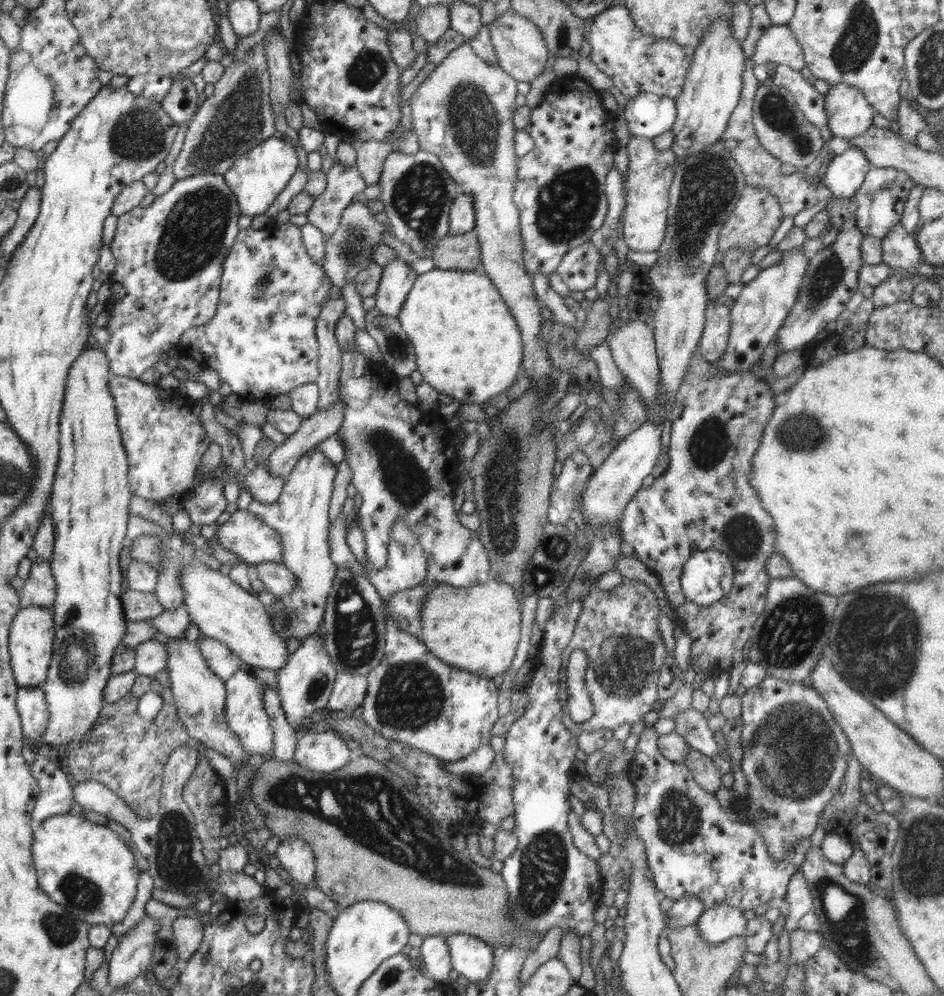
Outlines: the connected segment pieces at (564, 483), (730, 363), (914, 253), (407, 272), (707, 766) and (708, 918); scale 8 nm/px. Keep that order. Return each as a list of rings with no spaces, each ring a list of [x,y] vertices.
[[[572,450],[563,461],[561,475],[554,479],[549,494],[548,522],[565,524],[570,520],[570,512],[578,508],[576,496],[585,488],[588,477],[594,474],[588,457],[580,450]]]
[[[797,247],[783,252],[778,263],[762,269],[753,280],[744,284],[743,290],[731,306],[728,348],[717,360],[717,364],[725,372],[742,370],[749,373],[752,366],[757,364],[762,356],[762,352],[775,340],[777,330],[782,326],[783,320],[794,306],[809,265],[809,259],[806,259],[800,249],[801,247]]]
[[[901,223],[895,224],[881,240],[882,258],[890,268],[903,277],[918,275],[915,268],[922,264],[921,250],[916,239]]]
[[[399,256],[389,260],[384,266],[375,294],[375,307],[384,314],[397,318],[408,291],[412,288],[416,272]]]
[[[691,748],[682,761],[690,769],[694,782],[704,790],[714,794],[723,785],[723,775],[709,756]]]
[[[719,904],[704,912],[695,922],[699,935],[710,944],[720,944],[729,938],[746,934],[747,919],[739,908],[729,904]]]

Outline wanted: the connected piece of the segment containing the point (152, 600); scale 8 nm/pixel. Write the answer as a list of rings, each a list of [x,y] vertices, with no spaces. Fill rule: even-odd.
[[[128,589],[120,596],[120,600],[127,622],[150,620],[166,611],[157,601],[155,593],[142,593]]]

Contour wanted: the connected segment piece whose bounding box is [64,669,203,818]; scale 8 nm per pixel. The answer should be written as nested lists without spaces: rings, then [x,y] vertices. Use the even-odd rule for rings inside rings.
[[[160,670],[154,676],[138,675],[136,682],[132,686],[131,692],[120,698],[116,702],[105,704],[94,723],[92,730],[83,736],[81,745],[76,750],[67,753],[65,770],[74,783],[79,781],[96,781],[104,783],[114,794],[117,794],[122,800],[136,813],[140,818],[152,818],[160,808],[159,800],[161,797],[161,788],[163,785],[163,770],[170,753],[178,747],[190,746],[198,748],[203,744],[192,738],[178,718],[177,706],[174,697],[170,693],[170,681],[168,681],[167,670]],[[146,691],[158,693],[163,700],[163,709],[152,720],[146,720],[138,714],[139,696]]]

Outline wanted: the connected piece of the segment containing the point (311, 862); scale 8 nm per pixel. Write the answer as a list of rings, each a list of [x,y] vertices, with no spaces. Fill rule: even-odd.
[[[291,836],[279,844],[275,852],[281,866],[300,884],[314,884],[315,854],[299,836]]]

